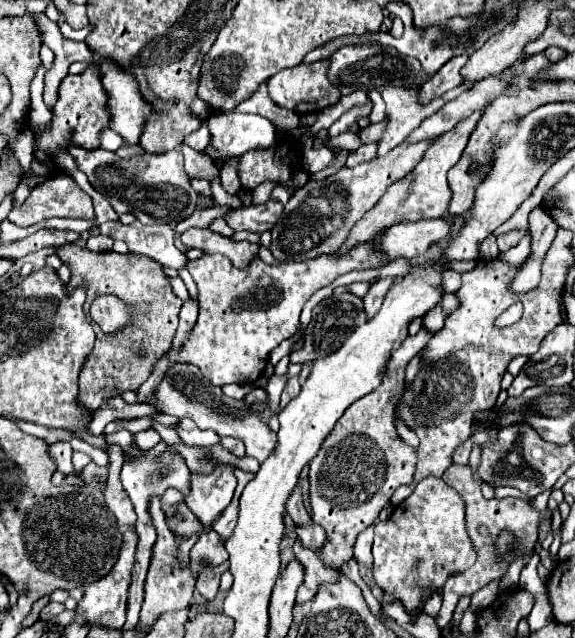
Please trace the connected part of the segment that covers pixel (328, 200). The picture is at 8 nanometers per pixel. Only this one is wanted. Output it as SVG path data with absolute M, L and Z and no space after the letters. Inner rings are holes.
M426 138L420 142L402 142L386 156L378 156L352 170L342 168L324 180L310 180L306 186L296 190L296 194L286 204L278 226L272 228L270 250L274 258L278 258L280 262L310 260L320 254L332 254L340 250L352 226L378 204L390 184L404 178L412 172L412 168L416 168L432 142L434 138Z

